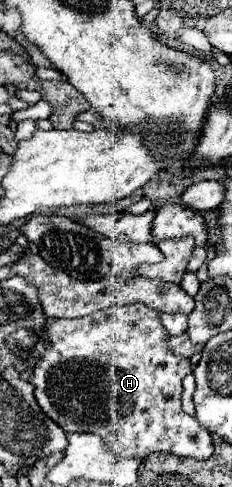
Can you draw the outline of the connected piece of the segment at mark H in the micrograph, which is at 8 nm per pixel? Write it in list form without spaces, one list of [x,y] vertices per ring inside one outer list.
[[[119,280],[115,286],[113,294],[107,294],[107,298],[113,296],[113,306],[83,318],[53,320],[41,340],[31,348],[35,368],[29,382],[35,386],[37,404],[65,432],[99,434],[105,444],[123,458],[145,458],[153,452],[171,452],[175,456],[207,460],[213,452],[211,434],[199,420],[185,414],[181,408],[181,382],[191,372],[191,362],[167,350],[165,340],[169,334],[161,328],[159,312],[153,312],[153,308],[147,308],[145,304],[125,304],[125,282]]]

